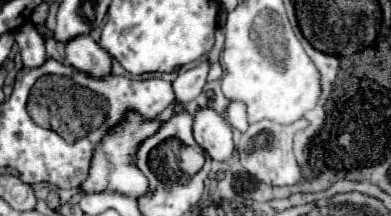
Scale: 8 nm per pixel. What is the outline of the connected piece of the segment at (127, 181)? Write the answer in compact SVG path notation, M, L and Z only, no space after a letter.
M129 113L125 117L125 121L121 125L117 125L113 131L109 131L105 135L105 139L101 141L101 145L95 149L91 169L89 169L89 177L81 185L81 189L89 191L89 193L101 193L105 189L111 189L111 191L117 191L117 193L127 195L131 199L137 199L143 193L147 193L147 179L135 167L135 151L137 151L137 145L143 139L147 139L149 135L153 135L157 129L159 129L159 123L143 121L141 115Z

